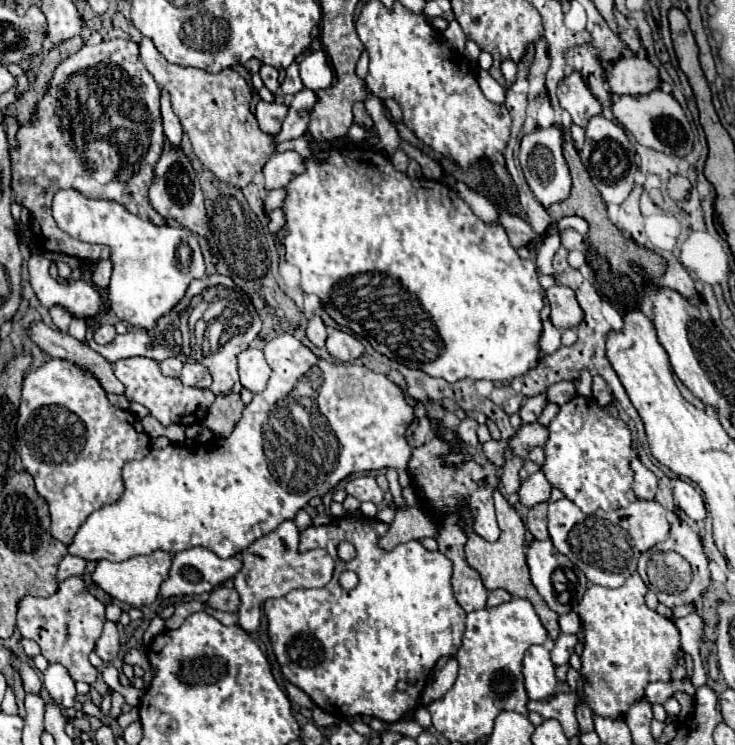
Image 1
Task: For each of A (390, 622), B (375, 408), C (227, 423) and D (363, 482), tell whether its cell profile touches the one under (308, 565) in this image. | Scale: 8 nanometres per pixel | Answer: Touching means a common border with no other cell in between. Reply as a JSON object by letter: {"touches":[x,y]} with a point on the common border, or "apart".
{"A":{"touches":[304,587]},"B":{"touches":[264,535]},"C":"apart","D":"apart"}

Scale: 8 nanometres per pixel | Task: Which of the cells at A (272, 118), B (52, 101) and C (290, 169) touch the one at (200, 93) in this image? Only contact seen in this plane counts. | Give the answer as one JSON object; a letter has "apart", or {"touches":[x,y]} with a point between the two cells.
{"A":{"touches":[261,129]},"B":{"touches":[147,68]},"C":{"touches":[267,160]}}

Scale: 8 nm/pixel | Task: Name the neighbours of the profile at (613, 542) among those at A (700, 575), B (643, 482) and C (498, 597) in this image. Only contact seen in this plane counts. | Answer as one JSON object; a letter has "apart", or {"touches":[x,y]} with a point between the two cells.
{"A":{"touches":[655,544]},"B":{"touches":[645,499]},"C":"apart"}

